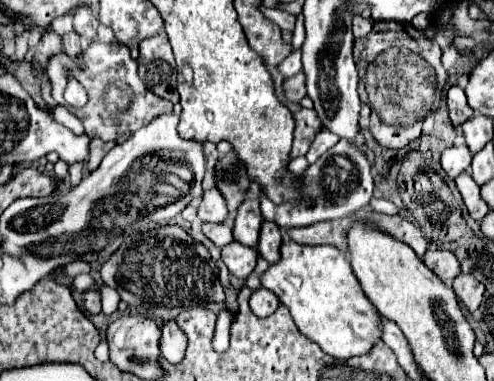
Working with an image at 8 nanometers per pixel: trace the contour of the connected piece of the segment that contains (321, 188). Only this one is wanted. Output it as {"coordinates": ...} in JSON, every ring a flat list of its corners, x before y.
{"coordinates":[[340,139,316,163,312,163,302,177,298,197,314,197,314,205,302,205,302,201,296,201,296,203,286,201,282,205,274,205,260,189,258,197,260,197,262,215,266,221,274,221,284,235,288,229,306,227,310,223,320,223,320,221,330,221,330,219,352,215,354,211,366,207,372,199,374,185,372,185,370,167,372,167,372,163,368,161,368,157,362,151,352,147,346,139]]}

